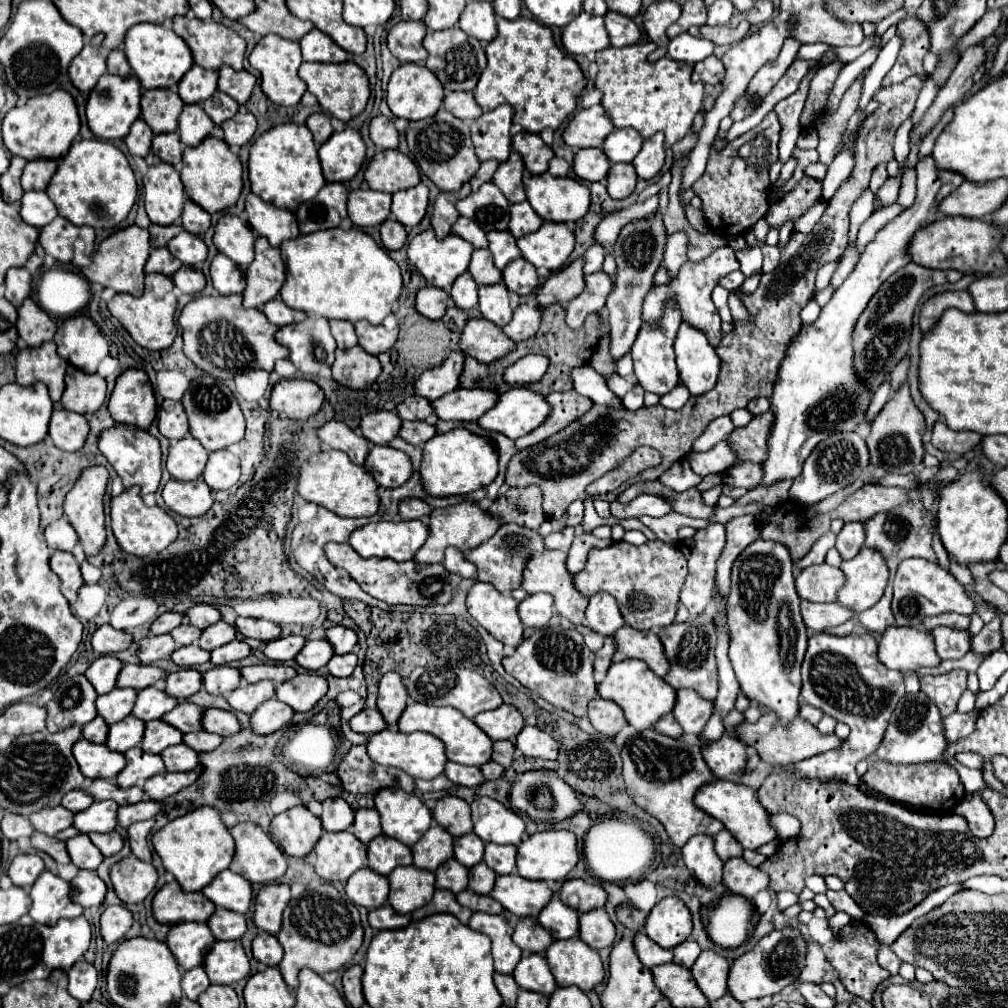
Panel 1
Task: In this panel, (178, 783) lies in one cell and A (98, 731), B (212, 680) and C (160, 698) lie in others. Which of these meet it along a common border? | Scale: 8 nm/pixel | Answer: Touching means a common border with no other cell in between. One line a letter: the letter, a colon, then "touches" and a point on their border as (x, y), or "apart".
A: apart
B: apart
C: apart

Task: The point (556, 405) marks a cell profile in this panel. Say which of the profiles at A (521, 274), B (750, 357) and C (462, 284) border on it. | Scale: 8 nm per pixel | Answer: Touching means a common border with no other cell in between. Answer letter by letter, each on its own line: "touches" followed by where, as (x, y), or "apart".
A: apart
B: touches (558, 431)
C: apart

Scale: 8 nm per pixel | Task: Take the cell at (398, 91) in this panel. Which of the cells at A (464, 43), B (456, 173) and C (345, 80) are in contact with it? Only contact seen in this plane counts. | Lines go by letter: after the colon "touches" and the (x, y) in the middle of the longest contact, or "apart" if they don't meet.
A: touches (436, 77)
B: touches (427, 116)
C: apart

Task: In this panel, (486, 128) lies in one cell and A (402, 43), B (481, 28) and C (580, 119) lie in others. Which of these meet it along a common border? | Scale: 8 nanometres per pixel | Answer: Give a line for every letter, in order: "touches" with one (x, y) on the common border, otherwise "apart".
A: apart
B: apart
C: apart

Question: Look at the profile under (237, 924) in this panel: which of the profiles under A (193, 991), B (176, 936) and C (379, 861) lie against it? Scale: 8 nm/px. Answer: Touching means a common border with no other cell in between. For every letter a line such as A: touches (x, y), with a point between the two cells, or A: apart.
A: apart
B: touches (211, 930)
C: apart

